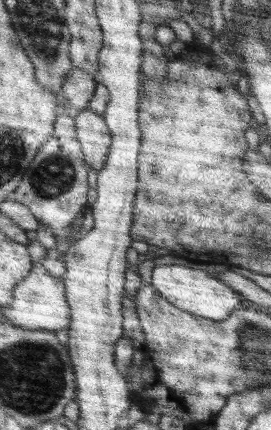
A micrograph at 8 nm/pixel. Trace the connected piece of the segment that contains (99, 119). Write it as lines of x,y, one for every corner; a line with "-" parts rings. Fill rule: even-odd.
88,109
75,117
75,126
85,162
98,173
107,160
111,146
110,130
101,114

